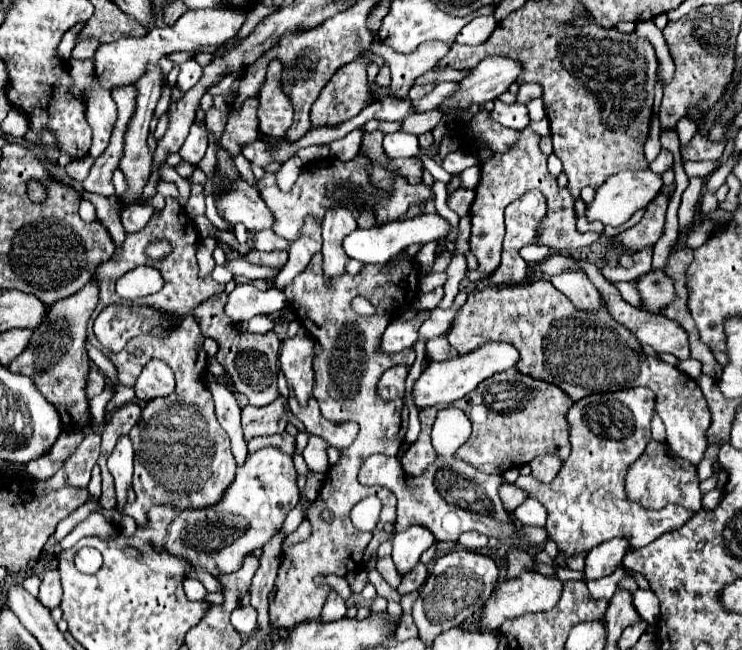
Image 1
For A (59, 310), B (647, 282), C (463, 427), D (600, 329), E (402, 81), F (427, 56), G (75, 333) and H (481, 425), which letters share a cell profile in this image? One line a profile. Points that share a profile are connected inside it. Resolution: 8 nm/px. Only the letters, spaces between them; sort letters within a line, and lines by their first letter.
A G
B
C
D
E F
H

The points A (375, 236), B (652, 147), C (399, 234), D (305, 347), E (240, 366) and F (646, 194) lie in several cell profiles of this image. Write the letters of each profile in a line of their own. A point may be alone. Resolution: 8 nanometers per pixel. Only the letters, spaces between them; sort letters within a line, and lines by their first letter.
A C
B
D
E
F

